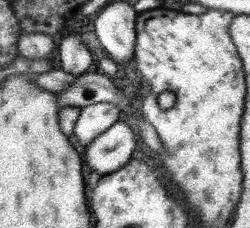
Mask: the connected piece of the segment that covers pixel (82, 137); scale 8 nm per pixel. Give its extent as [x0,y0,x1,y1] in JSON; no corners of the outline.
[73,103,120,147]

